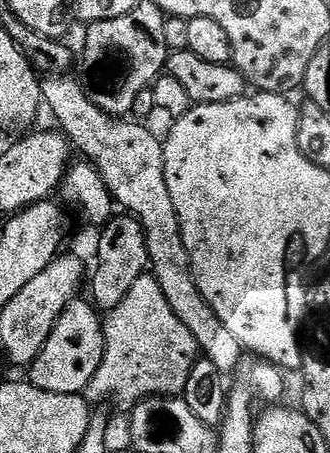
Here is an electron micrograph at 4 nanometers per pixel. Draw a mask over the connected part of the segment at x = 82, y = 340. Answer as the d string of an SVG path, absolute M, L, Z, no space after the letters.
M76 300L68 304L62 316L53 324L39 355L29 367L29 381L45 392L83 394L102 359L103 322L100 315L90 301Z

